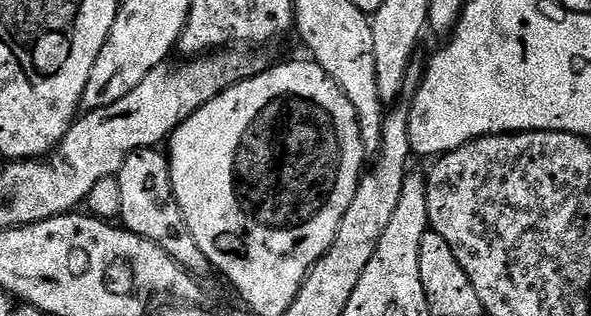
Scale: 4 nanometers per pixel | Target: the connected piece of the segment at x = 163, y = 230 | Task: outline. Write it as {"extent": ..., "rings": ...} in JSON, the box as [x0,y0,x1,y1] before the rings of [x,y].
{"extent":[115,147,210,277],"rings":[[[148,147],[127,156],[117,171],[115,178],[119,181],[119,190],[123,200],[120,222],[125,230],[159,245],[163,253],[167,253],[185,271],[194,277],[210,274],[207,253],[199,249],[191,229],[187,229],[187,221],[183,221],[183,213],[179,209],[179,201],[175,201],[175,193],[171,185],[169,160],[160,150]]]}

